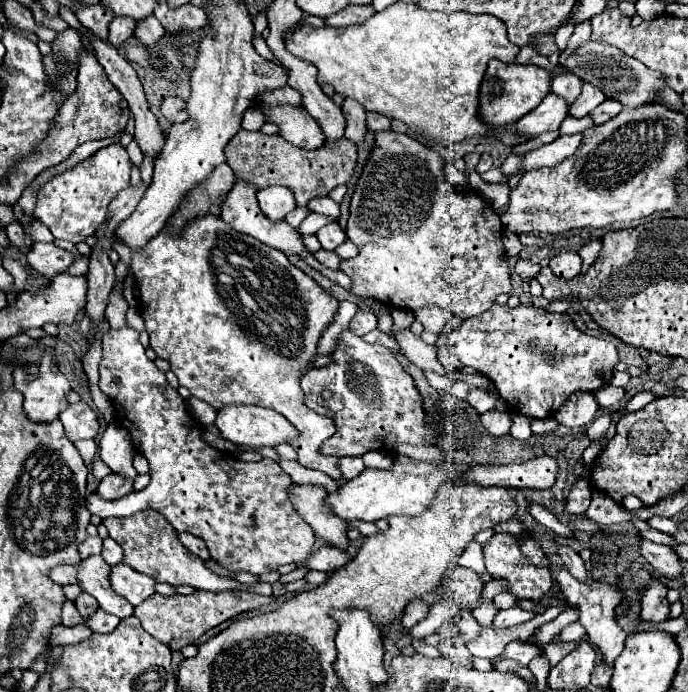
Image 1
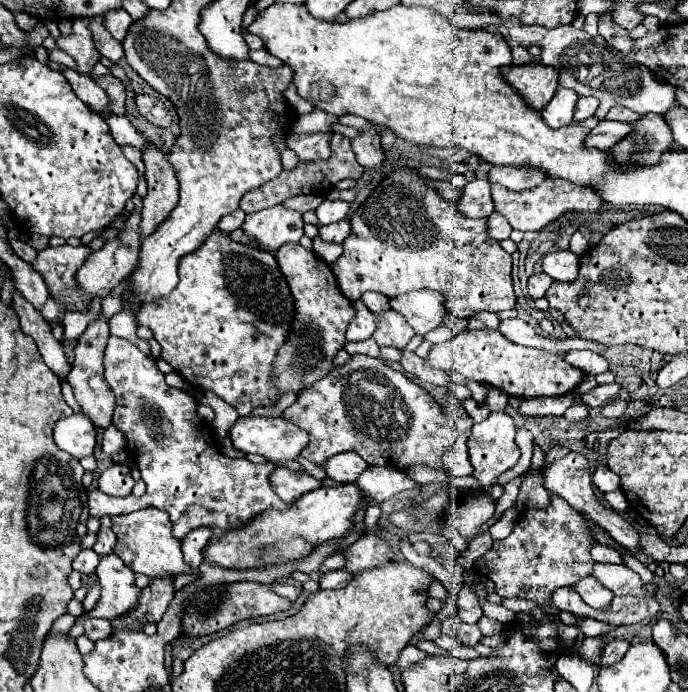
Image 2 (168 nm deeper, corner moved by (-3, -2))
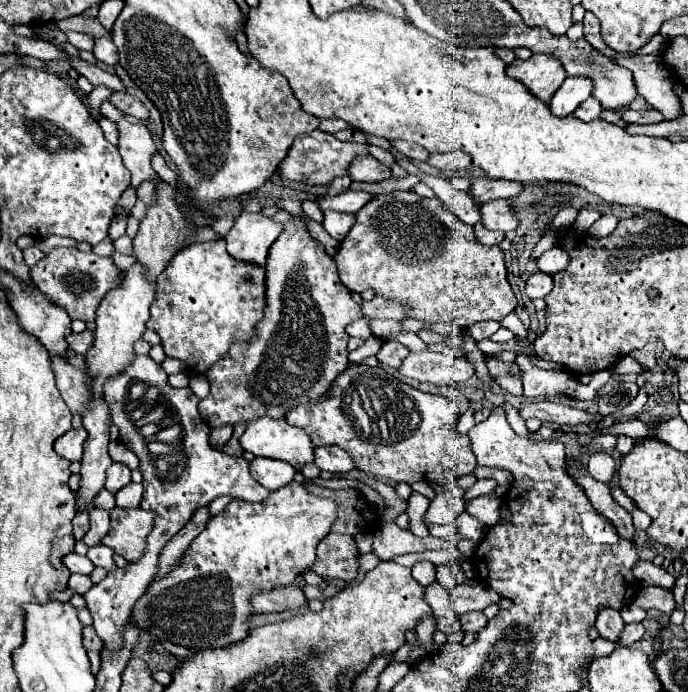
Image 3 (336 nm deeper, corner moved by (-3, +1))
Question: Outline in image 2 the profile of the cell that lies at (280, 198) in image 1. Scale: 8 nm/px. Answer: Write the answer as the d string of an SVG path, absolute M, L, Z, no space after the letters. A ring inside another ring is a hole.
M274 205L258 213L248 213L242 231L258 241L262 251L274 253L278 247L290 241L300 241L304 235L304 221L298 211Z

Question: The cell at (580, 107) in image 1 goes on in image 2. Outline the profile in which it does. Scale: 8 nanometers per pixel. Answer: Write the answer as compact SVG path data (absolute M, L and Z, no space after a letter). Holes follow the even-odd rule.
M580 97L578 103L576 103L576 109L574 109L574 121L584 121L588 117L594 117L596 107L598 107L598 99L594 99L594 97Z

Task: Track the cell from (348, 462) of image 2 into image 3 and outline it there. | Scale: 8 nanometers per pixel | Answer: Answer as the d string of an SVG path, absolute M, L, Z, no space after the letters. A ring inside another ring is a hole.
M320 446L314 450L314 464L320 470L332 472L332 474L346 474L350 470L356 468L354 460L350 460L348 452L344 452L342 448L336 446Z

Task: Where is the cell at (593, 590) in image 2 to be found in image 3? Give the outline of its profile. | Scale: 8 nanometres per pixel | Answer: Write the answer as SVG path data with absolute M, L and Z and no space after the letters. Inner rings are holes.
M600 608L598 616L596 616L596 628L598 628L602 638L608 638L608 640L616 642L622 628L624 628L620 612L614 612L612 608Z

